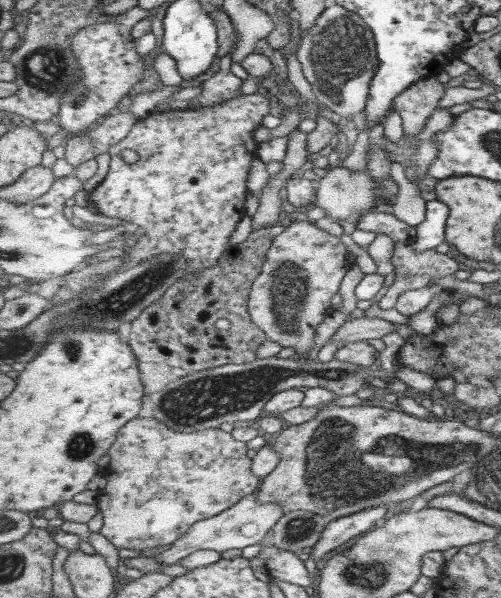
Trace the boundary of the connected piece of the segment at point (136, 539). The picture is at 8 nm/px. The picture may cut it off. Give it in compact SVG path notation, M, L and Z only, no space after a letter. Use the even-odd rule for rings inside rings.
M154 417L134 418L134 421L123 426L118 434L118 440L114 442L108 454L108 483L100 490L97 504L103 514L100 534L117 549L129 548L140 551L173 544L190 529L191 525L225 512L243 497L259 490L261 483L253 471L253 459L247 456L249 449L247 442L241 442L232 433L223 432L219 428L183 433L167 427Z

